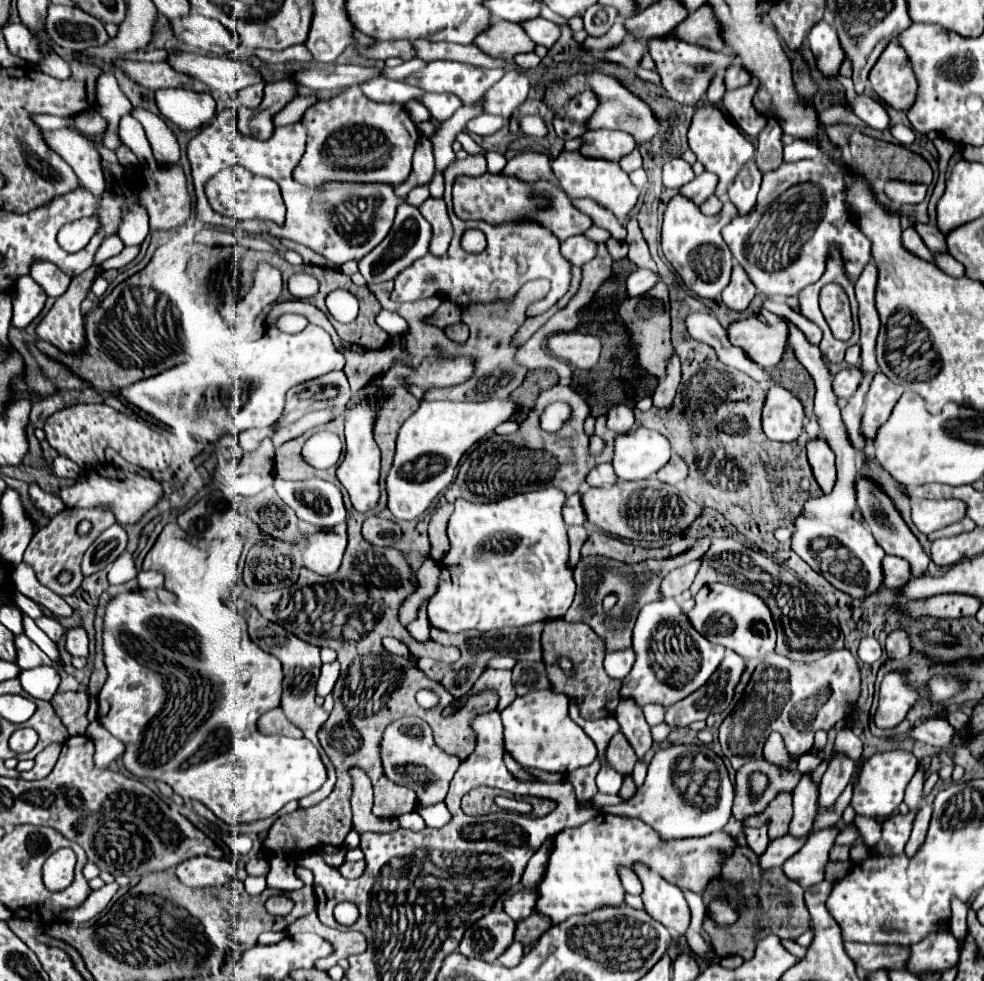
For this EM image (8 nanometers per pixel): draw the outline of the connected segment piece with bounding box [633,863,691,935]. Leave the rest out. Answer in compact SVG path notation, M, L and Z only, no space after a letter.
M641 863L633 865L633 871L643 885L641 899L645 911L669 931L677 931L677 935L683 935L691 921L691 911L683 897L683 891L667 883L659 873Z

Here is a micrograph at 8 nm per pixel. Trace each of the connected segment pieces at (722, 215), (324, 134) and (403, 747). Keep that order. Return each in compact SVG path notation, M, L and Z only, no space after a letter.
M675 195L665 209L663 231L661 231L663 255L671 263L675 273L683 279L685 287L691 289L701 299L717 299L729 283L731 253L727 245L723 245L721 229L737 216L736 207L727 197L724 198L721 211L713 217L705 217L697 205L693 205L681 195Z
M347 87L311 105L301 123L307 129L307 149L295 167L297 183L313 187L335 181L397 185L411 173L411 157L421 133L399 103L375 103L359 87Z
M401 717L385 729L381 741L381 761L391 781L399 785L407 785L417 791L419 807L443 801L449 789L449 781L459 767L457 757L443 753L435 745L429 725L419 717Z

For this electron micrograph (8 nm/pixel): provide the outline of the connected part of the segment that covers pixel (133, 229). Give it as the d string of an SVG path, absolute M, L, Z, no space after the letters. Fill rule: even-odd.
M131 209L131 213L127 213L127 217L123 219L123 225L119 227L119 239L123 241L125 247L141 245L147 233L149 233L147 213L143 213L143 209Z

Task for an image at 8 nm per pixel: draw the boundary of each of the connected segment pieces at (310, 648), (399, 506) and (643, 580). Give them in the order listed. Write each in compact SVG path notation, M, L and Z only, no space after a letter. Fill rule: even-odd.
M247 619L247 625L249 625L249 637L253 643L257 643L263 651L275 655L281 665L283 665L283 695L281 695L281 709L285 713L285 717L295 723L307 739L309 739L319 750L324 765L327 769L327 781L323 783L323 787L307 797L303 797L299 801L299 805L305 809L305 807L313 807L315 803L323 801L329 793L334 789L337 777L334 765L328 759L324 750L322 749L319 739L318 732L321 729L321 725L327 721L331 709L327 709L325 705L318 706L315 703L315 683L317 683L317 677L319 677L319 669L321 669L321 661L323 663L331 663L335 661L337 653L329 647L323 647L321 649L321 659L319 659L319 647L315 645L307 645L305 641L299 641L293 633L287 633L281 625L277 623L251 623L251 619Z
M511 399L483 403L453 403L453 401L423 401L419 409L403 423L397 437L397 451L387 475L387 509L397 519L419 517L431 501L457 477L461 455L493 429L511 419L515 413Z
M699 539L699 543L691 545L687 551L683 551L679 555L673 555L667 559L645 559L639 563L623 563L623 561L599 557L599 555L579 559L579 563L575 567L575 583L577 583L579 591L577 591L573 603L587 603L587 613L583 613L583 617L585 617L583 621L599 633L599 639L605 643L607 653L621 651L631 645L631 629L635 625L639 611L647 603L663 599L663 593L661 593L663 577L671 569L677 569L681 565L687 565L693 559L699 559L707 547L709 547L709 539ZM583 591L585 591L585 595L583 595ZM607 593L617 593L617 597L619 597L617 605L611 611L603 609L603 597Z

